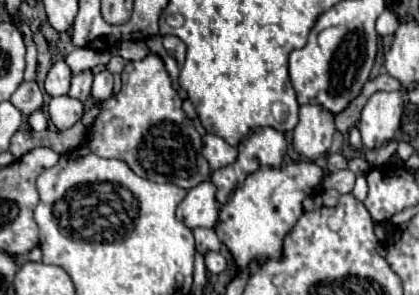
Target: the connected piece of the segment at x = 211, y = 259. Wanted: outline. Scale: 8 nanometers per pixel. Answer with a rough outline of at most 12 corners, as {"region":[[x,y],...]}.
{"region":[[206,252],[204,264],[208,272],[220,274],[226,258],[220,252]]}

